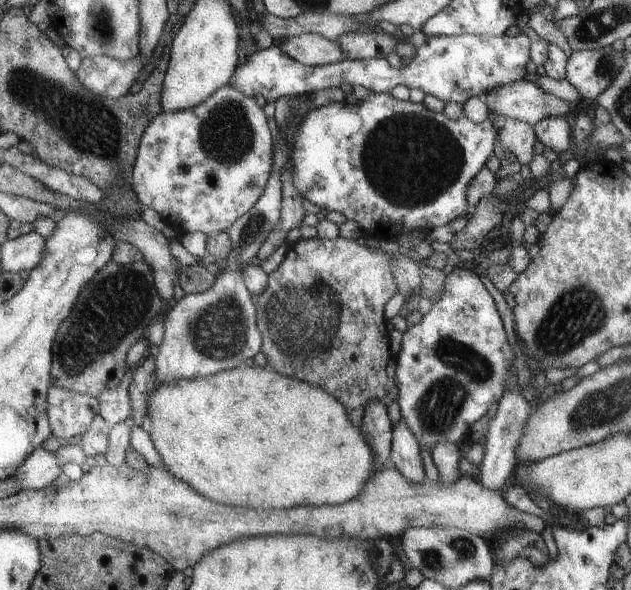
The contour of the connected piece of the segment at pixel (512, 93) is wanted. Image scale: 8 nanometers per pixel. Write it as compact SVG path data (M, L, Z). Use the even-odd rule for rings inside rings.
M520 80L489 92L482 98L490 111L514 118L530 125L538 124L547 117L566 118L570 104L544 91L534 82Z

